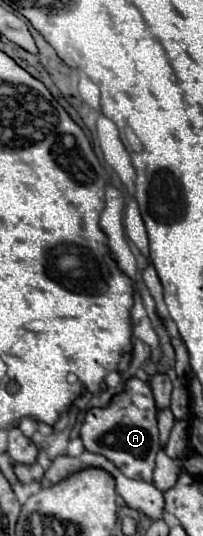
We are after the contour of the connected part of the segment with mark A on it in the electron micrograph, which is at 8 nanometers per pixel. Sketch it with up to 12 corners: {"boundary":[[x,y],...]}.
{"boundary":[[127,381],[81,425],[87,451],[151,481],[159,451],[147,383]]}

